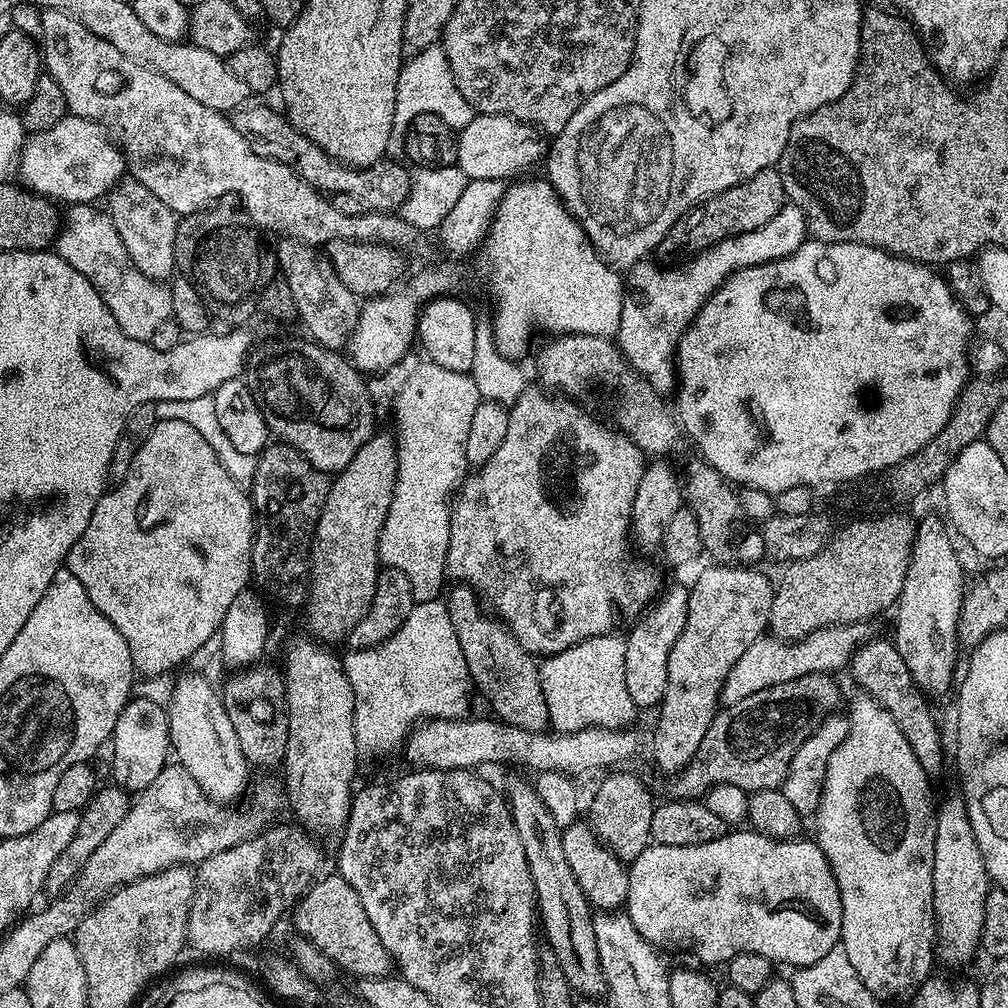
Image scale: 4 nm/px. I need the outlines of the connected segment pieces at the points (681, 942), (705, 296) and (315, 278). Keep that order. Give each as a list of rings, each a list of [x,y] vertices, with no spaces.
[[[740,830],[725,831],[723,836],[710,842],[702,842],[698,846],[662,846],[661,844],[649,843],[642,854],[632,861],[628,868],[628,903],[626,915],[630,922],[634,922],[634,930],[642,934],[654,946],[665,944],[672,948],[689,948],[704,964],[720,964],[734,959],[739,952],[753,952],[762,954],[762,958],[771,960],[777,965],[792,964],[793,969],[805,968],[818,958],[826,958],[830,950],[834,950],[840,944],[840,931],[842,930],[842,906],[846,902],[845,897],[840,895],[838,882],[832,873],[832,861],[826,858],[826,854],[820,849],[815,839],[793,838],[790,840],[772,840],[755,830],[748,832],[736,832]]]
[[[791,202],[785,203],[782,210],[778,210],[778,214],[774,214],[774,218],[770,218],[770,222],[766,222],[766,226],[762,226],[758,230],[750,230],[746,234],[741,236],[731,236],[725,240],[719,240],[717,244],[712,244],[706,249],[705,252],[693,255],[691,258],[685,262],[681,268],[659,268],[656,264],[648,264],[652,262],[641,262],[635,264],[634,267],[627,269],[626,272],[626,291],[624,293],[624,301],[622,302],[622,318],[620,319],[620,325],[618,330],[614,333],[615,343],[620,345],[620,351],[624,353],[624,357],[627,358],[629,364],[632,365],[632,369],[635,372],[640,373],[640,375],[646,378],[646,382],[650,382],[650,386],[654,386],[654,390],[661,394],[668,394],[668,391],[675,389],[678,384],[678,364],[674,359],[676,355],[677,348],[680,347],[680,340],[684,336],[684,332],[692,325],[693,320],[696,319],[696,315],[700,312],[700,307],[708,301],[719,289],[723,286],[726,280],[729,280],[735,272],[741,272],[744,268],[749,268],[750,266],[758,266],[759,264],[765,264],[771,260],[781,260],[786,258],[790,254],[794,254],[794,250],[798,250],[804,244],[804,241],[809,239],[808,227],[806,226],[806,218],[802,214],[802,210],[797,204]]]
[[[284,238],[279,241],[280,249],[276,260],[280,263],[282,279],[290,286],[294,296],[294,306],[298,320],[308,327],[307,335],[321,348],[340,350],[348,343],[360,317],[361,305],[358,298],[345,286],[334,266],[315,247],[302,244],[298,240]]]

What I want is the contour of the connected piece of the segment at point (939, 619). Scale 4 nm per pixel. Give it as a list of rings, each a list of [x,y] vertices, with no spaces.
[[[928,516],[924,521],[919,521],[906,582],[894,608],[895,646],[905,659],[914,682],[928,694],[944,692],[951,686],[952,675],[956,672],[956,655],[962,652],[960,609],[966,595],[964,568],[956,557],[956,548],[952,545],[953,537],[946,524],[945,528],[936,516]]]

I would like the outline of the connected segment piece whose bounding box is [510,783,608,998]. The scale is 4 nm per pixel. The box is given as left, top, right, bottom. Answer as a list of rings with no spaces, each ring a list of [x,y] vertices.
[[[531,783],[516,784],[510,792],[512,820],[516,823],[518,834],[522,838],[522,850],[526,850],[526,862],[530,866],[530,878],[536,890],[538,920],[542,932],[548,935],[548,944],[552,947],[554,963],[562,970],[566,982],[581,997],[600,998],[608,991],[604,981],[602,966],[598,958],[598,942],[594,942],[594,909],[588,903],[574,870],[566,863],[566,854],[562,851],[562,831],[550,818],[550,812],[536,793]]]

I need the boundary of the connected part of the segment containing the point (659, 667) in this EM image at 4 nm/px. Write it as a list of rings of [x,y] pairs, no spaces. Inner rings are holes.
[[[672,588],[666,592],[631,625],[632,633],[626,636],[626,690],[630,690],[630,698],[634,698],[640,710],[655,709],[663,700],[668,685],[670,650],[674,650],[674,642],[678,642],[686,626],[689,589]]]

